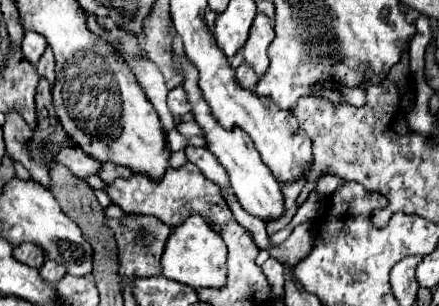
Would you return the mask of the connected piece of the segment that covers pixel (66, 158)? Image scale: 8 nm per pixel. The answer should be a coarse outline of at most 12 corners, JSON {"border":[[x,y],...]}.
{"border":[[62,147],[54,161],[78,179],[96,175],[100,163],[80,147]]}

